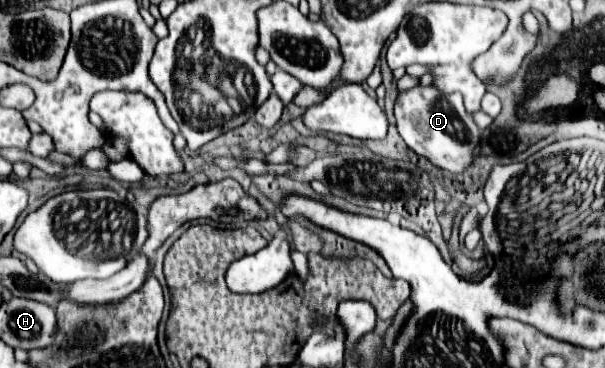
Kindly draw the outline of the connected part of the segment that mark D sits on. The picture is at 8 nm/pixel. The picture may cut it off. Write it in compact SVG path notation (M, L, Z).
M433 84L401 92L395 102L395 120L401 138L417 156L451 172L463 172L471 164L479 146L481 130L473 118L467 116L463 98L459 94L443 94Z

